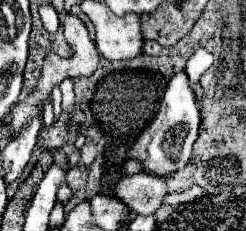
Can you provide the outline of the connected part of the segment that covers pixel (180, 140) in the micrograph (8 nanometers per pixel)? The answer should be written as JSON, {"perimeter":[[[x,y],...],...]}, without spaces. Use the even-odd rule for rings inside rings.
{"perimeter":[[[178,72],[170,78],[166,86],[160,112],[156,114],[152,124],[146,126],[134,140],[134,144],[128,150],[128,156],[140,162],[142,172],[154,174],[158,178],[172,178],[178,170],[182,170],[188,164],[192,156],[192,146],[198,138],[198,128],[200,128],[200,110],[194,98],[194,90],[188,82],[188,76],[184,72]]]}

